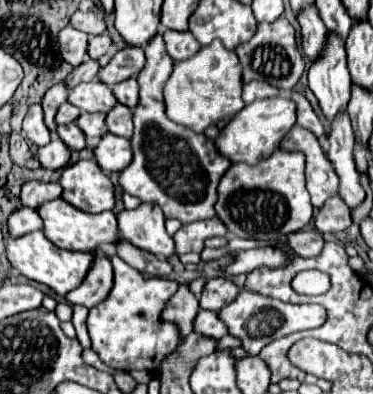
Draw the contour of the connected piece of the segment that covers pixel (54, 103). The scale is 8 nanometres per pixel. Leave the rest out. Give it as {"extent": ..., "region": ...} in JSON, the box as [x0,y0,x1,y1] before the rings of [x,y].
{"extent":[41,81,69,139],"region":[[[61,81],[61,83],[53,85],[53,87],[45,93],[43,103],[41,103],[41,105],[43,105],[43,111],[45,111],[45,125],[49,127],[53,139],[57,137],[57,133],[55,133],[55,127],[57,127],[57,125],[55,125],[55,113],[57,113],[57,107],[67,101],[67,93],[69,93],[69,89],[67,89],[67,85]]]}

